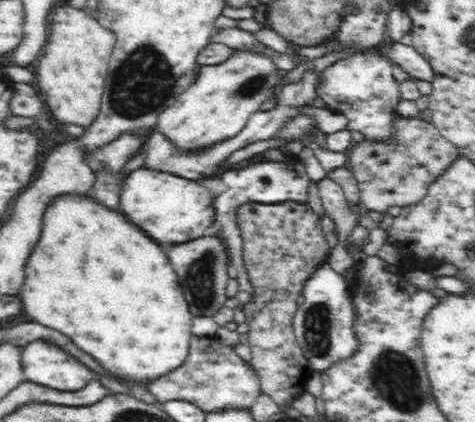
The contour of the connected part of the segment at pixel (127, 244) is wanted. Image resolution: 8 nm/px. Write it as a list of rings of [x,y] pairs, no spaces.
[[[92,193],[86,195],[86,200],[58,200],[58,204],[54,204],[54,208],[50,208],[50,216],[46,216],[46,232],[42,232],[42,240],[38,240],[38,248],[33,248],[28,262],[25,264],[25,281],[18,297],[21,299],[23,311],[30,316],[32,321],[69,336],[75,346],[82,348],[86,354],[94,356],[104,368],[118,376],[120,383],[126,384],[132,389],[132,396],[142,402],[154,404],[154,394],[150,394],[146,390],[146,384],[174,368],[181,367],[189,355],[193,316],[179,283],[179,276],[166,254],[166,249],[154,242],[154,239],[149,238],[145,232],[139,230],[134,223],[129,222],[122,211],[106,207],[102,201],[94,199]]]

